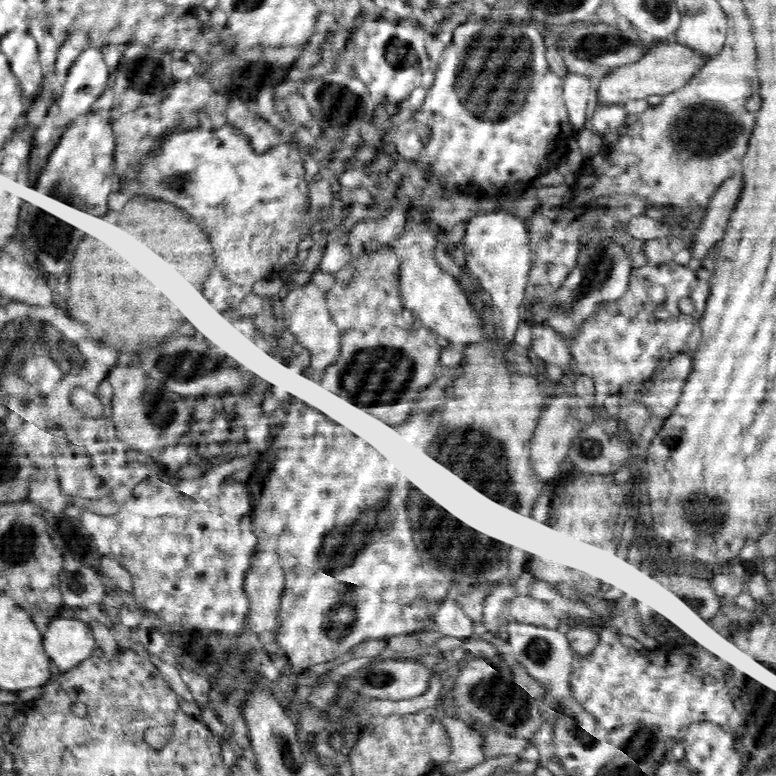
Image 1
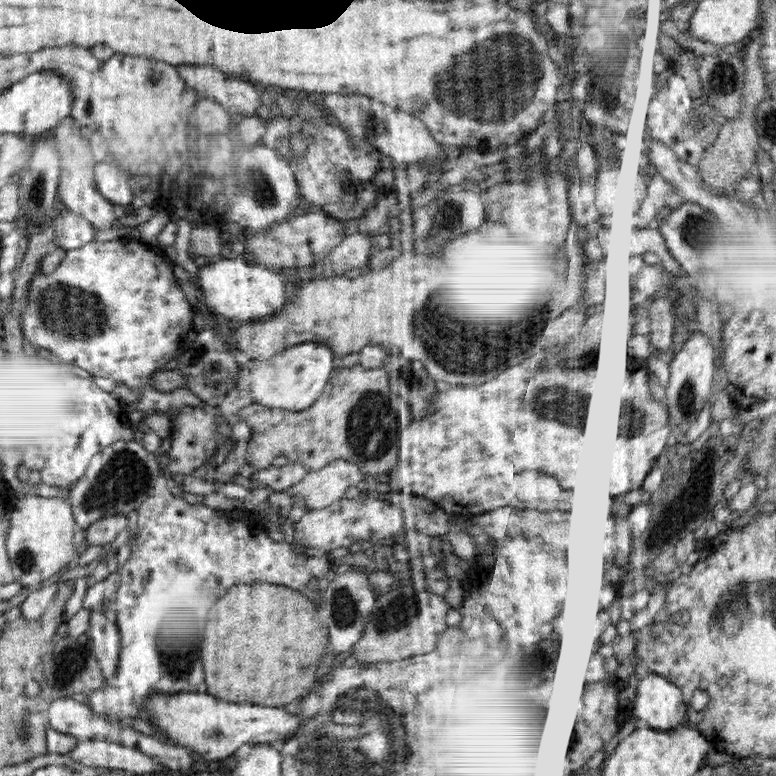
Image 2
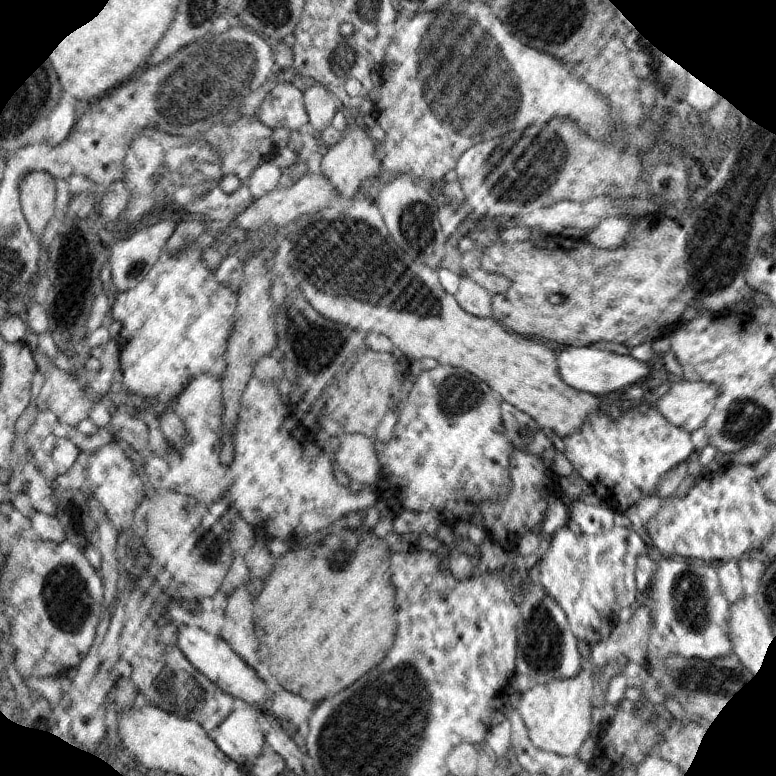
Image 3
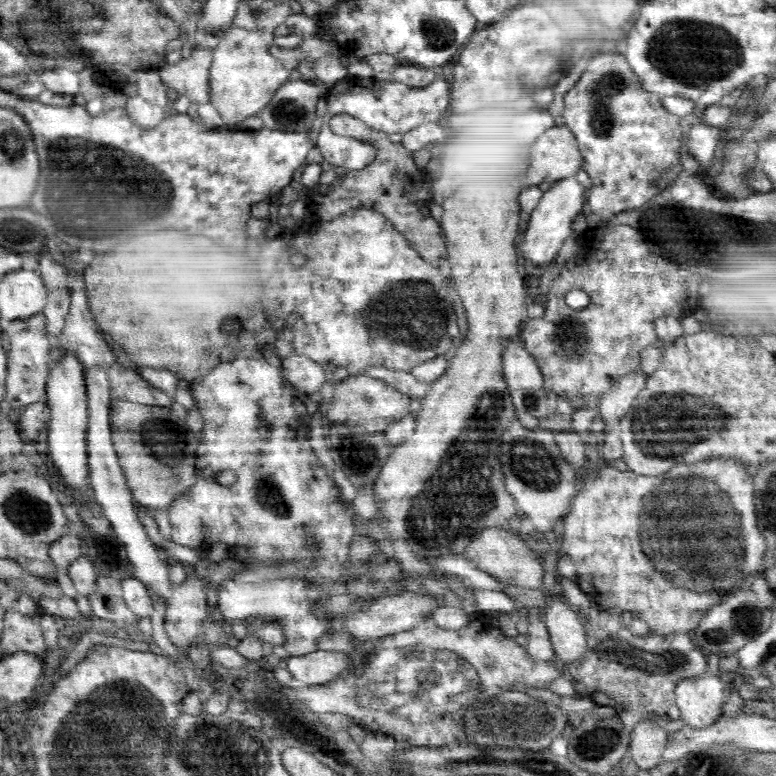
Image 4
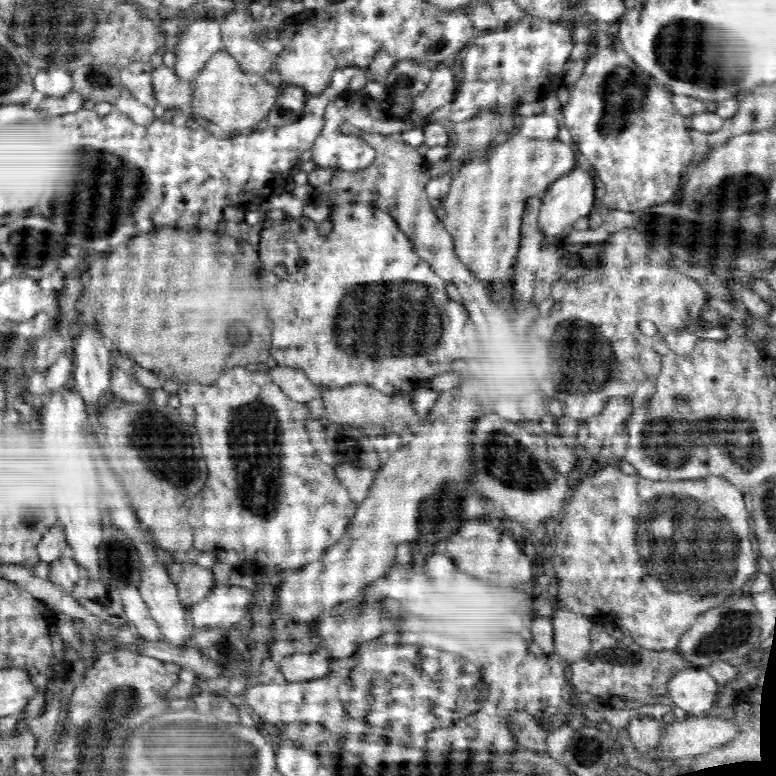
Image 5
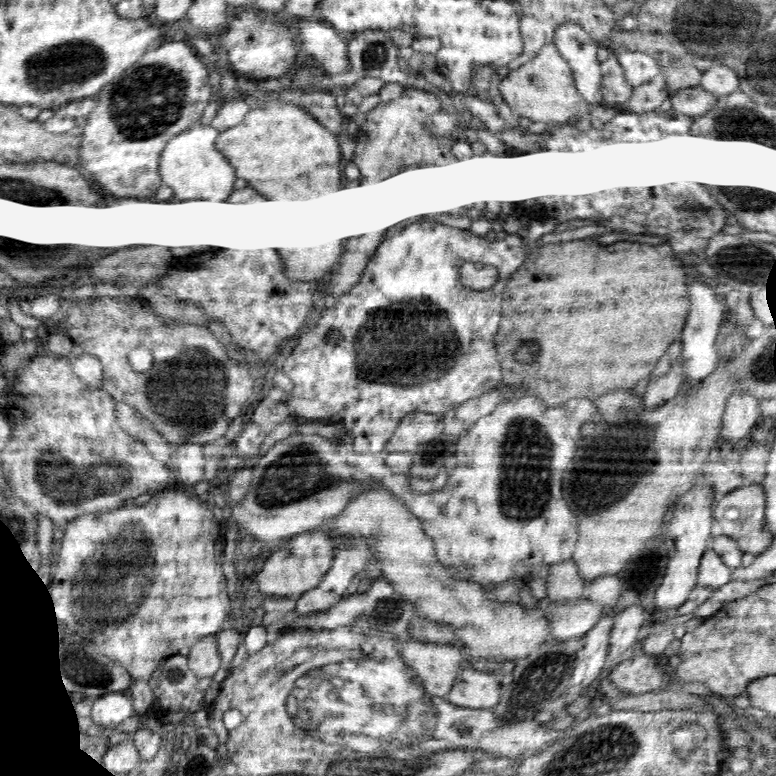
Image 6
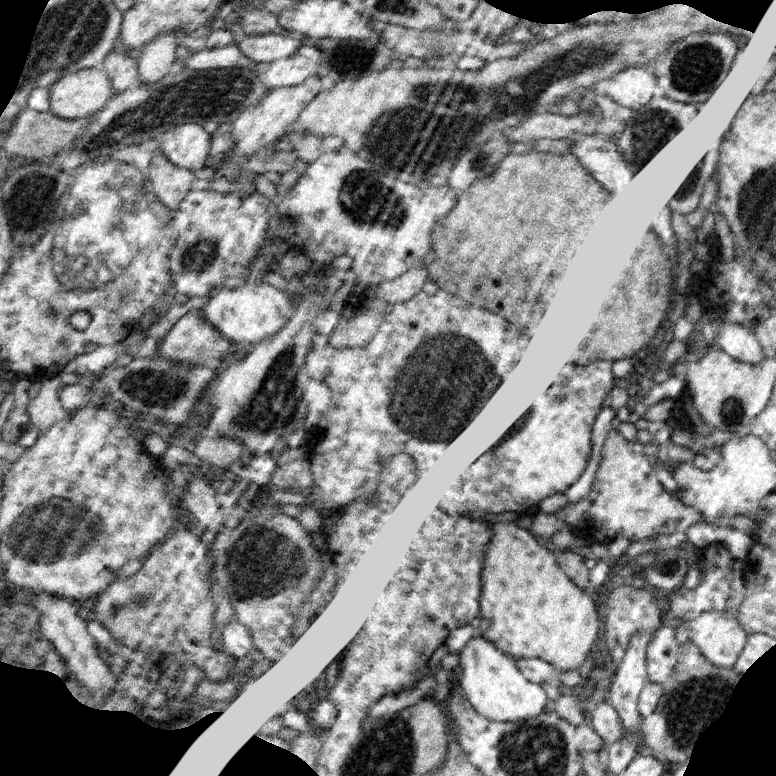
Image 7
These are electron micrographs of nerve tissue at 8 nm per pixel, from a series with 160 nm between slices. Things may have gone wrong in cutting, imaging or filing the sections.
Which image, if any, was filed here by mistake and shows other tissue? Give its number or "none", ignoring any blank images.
none

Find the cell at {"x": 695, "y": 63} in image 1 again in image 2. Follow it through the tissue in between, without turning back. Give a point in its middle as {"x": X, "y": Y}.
{"x": 77, "y": 189}

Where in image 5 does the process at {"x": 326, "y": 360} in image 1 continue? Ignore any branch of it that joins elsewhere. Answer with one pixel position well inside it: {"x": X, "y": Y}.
{"x": 295, "y": 384}

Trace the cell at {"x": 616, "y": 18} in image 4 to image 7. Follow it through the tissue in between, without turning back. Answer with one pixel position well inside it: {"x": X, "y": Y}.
{"x": 642, "y": 773}

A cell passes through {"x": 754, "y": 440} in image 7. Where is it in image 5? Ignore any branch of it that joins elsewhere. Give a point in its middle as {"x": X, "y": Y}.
{"x": 392, "y": 19}

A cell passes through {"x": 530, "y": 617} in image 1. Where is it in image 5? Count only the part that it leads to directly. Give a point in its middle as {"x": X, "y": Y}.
{"x": 572, "y": 632}

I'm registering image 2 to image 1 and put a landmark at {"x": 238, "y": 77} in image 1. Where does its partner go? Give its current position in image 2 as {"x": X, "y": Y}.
{"x": 89, "y": 564}

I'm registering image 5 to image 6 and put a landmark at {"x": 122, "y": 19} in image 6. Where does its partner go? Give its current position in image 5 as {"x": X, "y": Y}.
{"x": 647, "y": 14}

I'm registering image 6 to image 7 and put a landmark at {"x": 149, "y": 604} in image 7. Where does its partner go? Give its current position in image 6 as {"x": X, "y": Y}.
{"x": 95, "y": 479}

